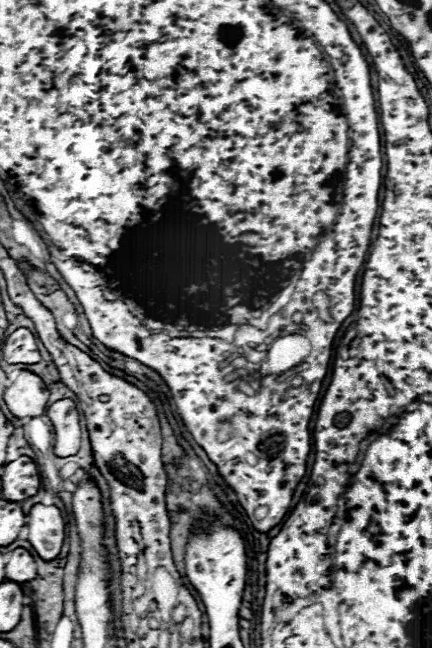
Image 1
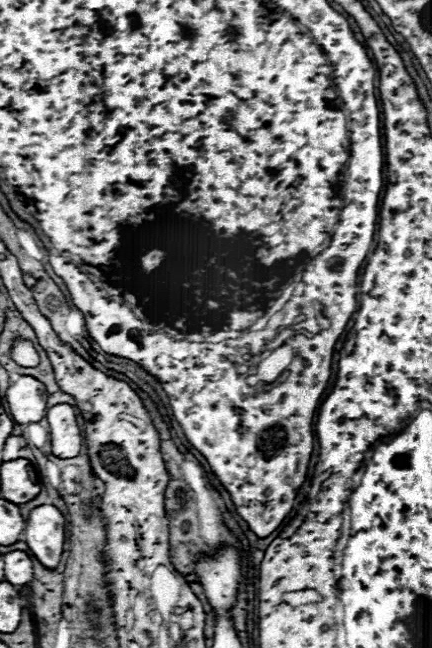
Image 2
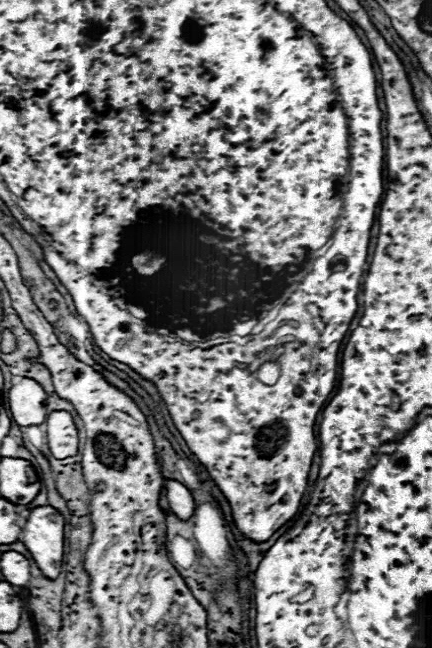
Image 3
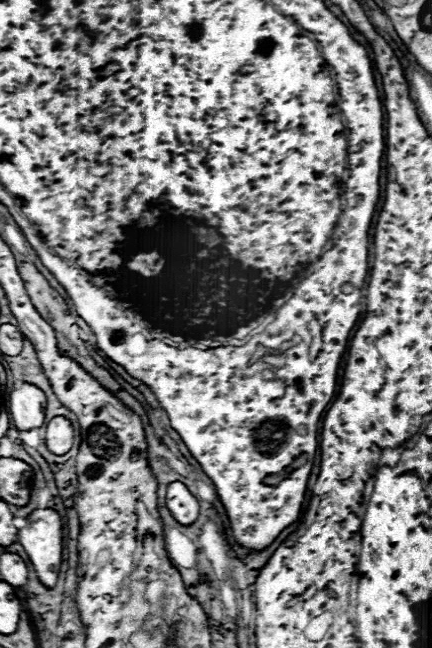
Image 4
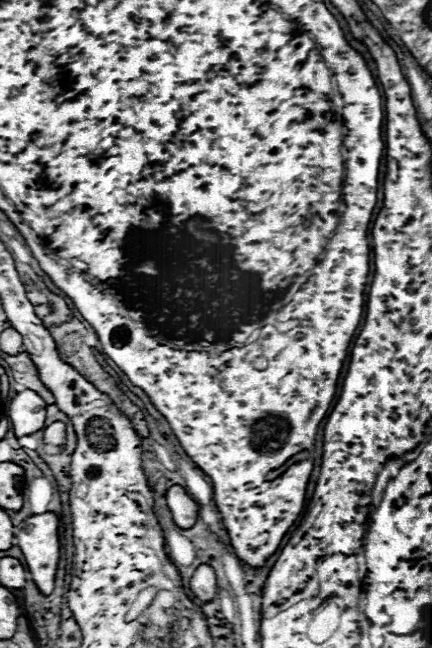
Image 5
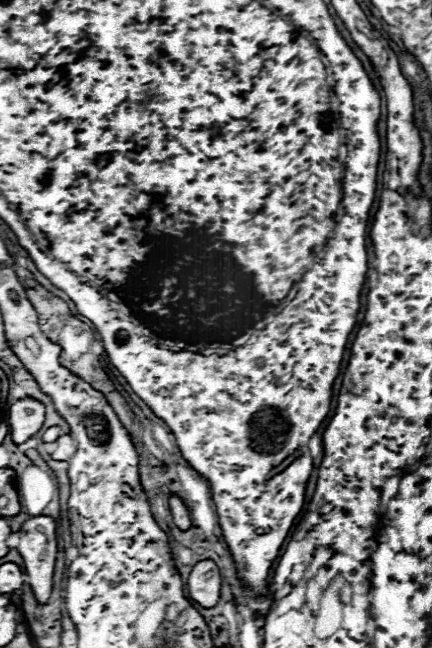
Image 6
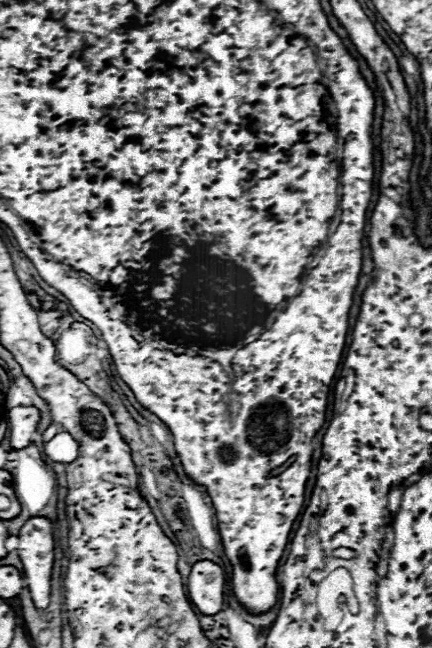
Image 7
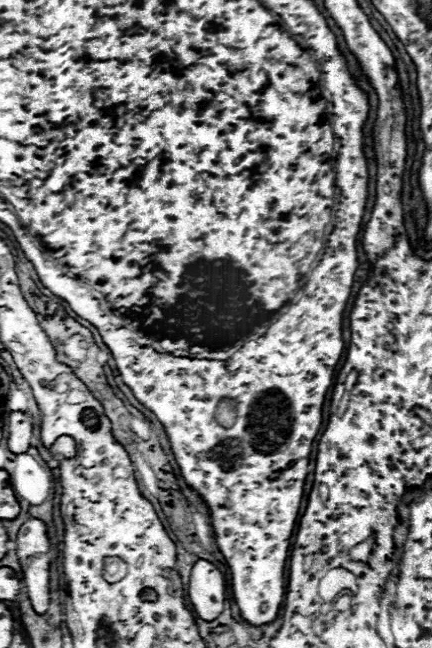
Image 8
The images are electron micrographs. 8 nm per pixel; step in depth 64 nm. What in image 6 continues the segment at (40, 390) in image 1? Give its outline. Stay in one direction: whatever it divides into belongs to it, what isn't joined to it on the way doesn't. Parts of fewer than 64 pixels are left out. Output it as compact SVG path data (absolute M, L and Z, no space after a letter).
M22 398L14 402L8 410L8 424L10 424L10 434L16 444L26 442L32 438L44 424L46 408L42 402L34 398Z

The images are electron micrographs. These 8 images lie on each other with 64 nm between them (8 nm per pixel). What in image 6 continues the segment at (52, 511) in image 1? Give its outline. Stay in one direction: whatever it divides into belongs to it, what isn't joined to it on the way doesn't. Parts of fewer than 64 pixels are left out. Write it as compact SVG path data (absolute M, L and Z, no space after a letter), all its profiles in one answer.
M32 516L28 518L20 528L20 544L18 552L24 558L24 568L30 578L32 592L40 604L44 604L50 598L52 592L52 576L54 576L54 564L56 564L56 520L52 516Z

